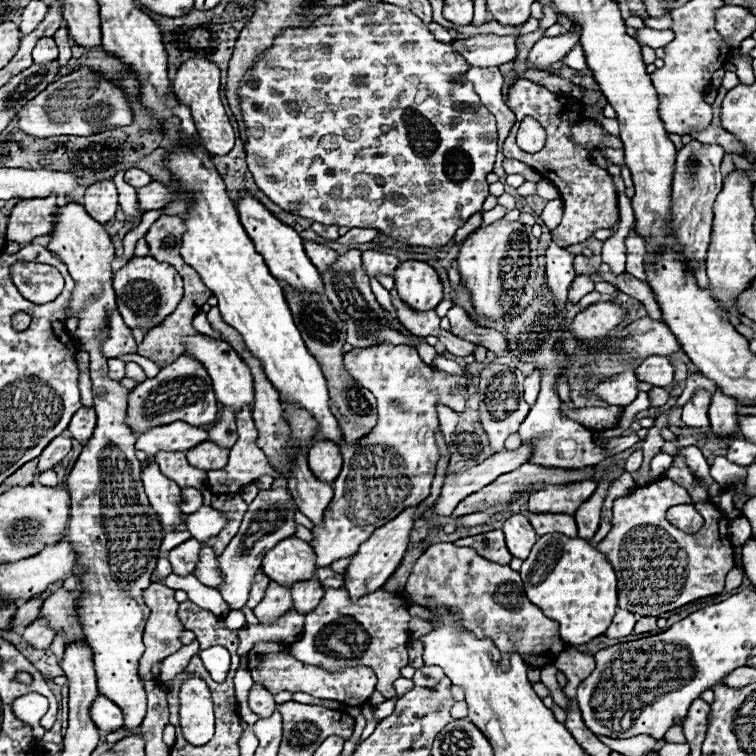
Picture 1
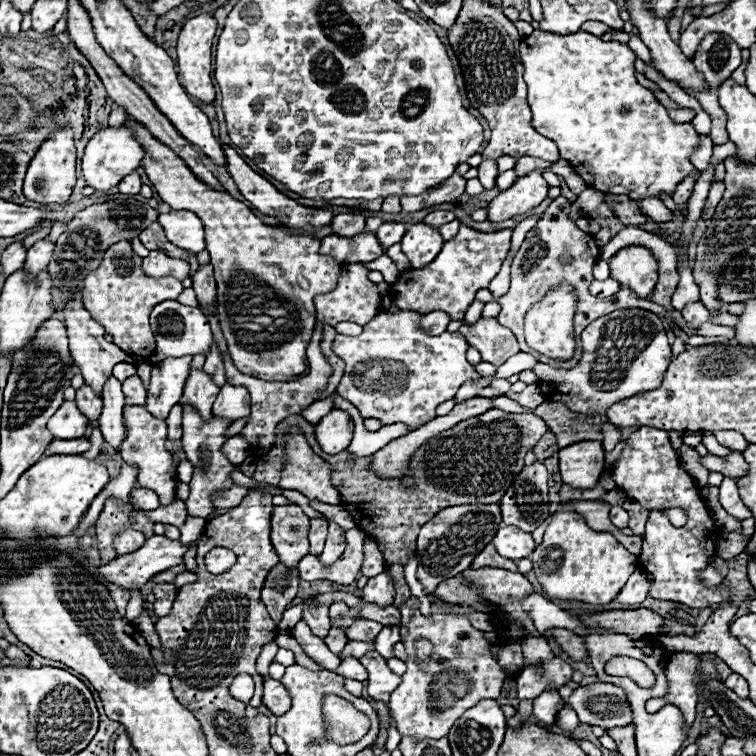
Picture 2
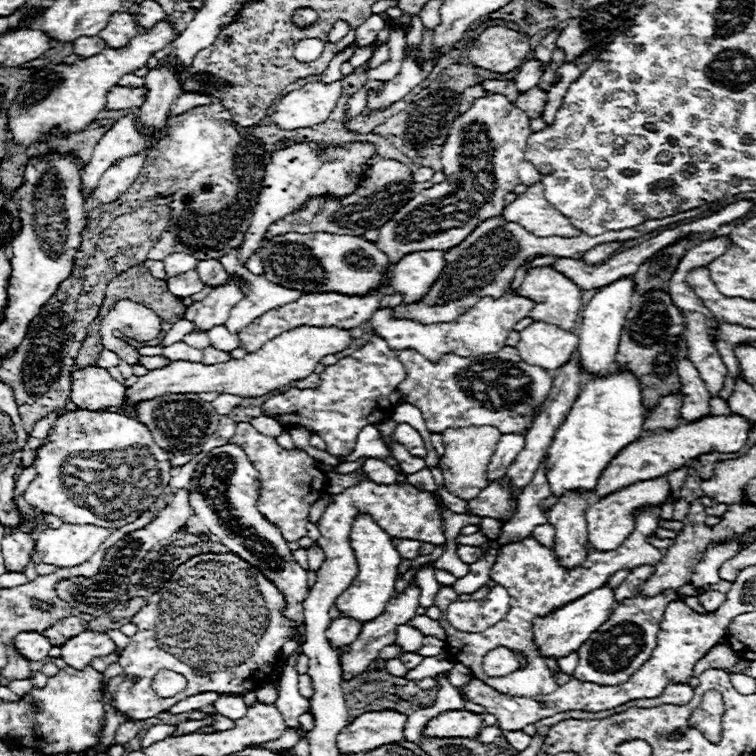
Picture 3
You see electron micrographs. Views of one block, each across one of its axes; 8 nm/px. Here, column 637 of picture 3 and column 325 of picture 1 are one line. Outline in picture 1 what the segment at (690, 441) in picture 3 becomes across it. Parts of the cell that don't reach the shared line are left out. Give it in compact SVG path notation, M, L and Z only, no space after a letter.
M314 442L308 450L308 466L318 480L332 484L342 470L340 448L332 442Z

